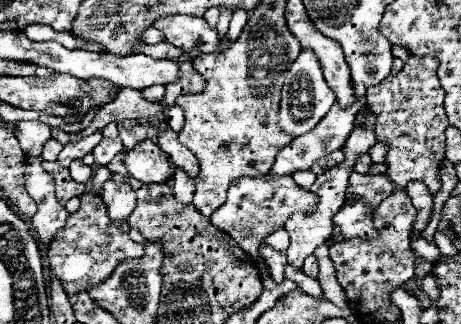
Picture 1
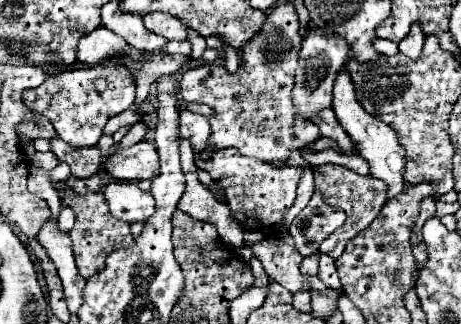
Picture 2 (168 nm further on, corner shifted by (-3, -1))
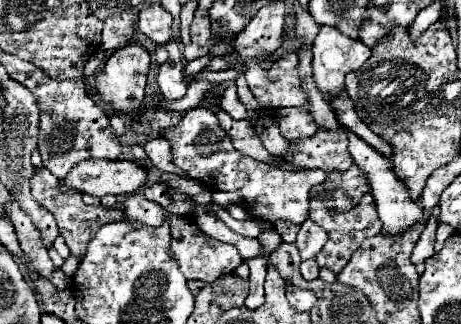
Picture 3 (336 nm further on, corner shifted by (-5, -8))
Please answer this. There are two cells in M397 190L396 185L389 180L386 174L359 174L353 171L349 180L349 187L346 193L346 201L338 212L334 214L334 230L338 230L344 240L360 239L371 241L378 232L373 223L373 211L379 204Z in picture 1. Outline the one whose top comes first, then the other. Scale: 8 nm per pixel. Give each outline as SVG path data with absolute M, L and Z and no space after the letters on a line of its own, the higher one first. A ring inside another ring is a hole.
M353 171L346 197L362 199L368 209L375 211L379 204L397 190L386 174L359 174Z
M347 198L334 214L333 221L334 230L338 230L344 240L371 241L378 235L373 223L373 211L362 203L362 199Z

